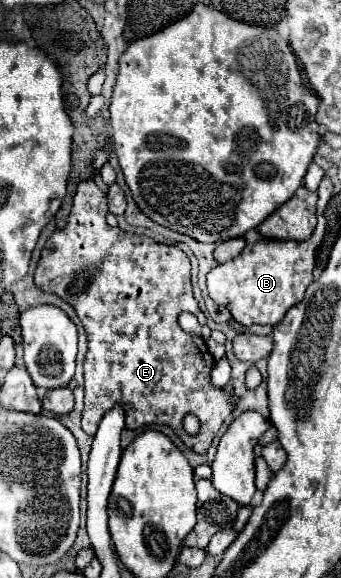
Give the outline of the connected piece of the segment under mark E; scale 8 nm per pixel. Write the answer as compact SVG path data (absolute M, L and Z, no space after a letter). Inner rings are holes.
M94 179L82 181L66 227L50 235L34 275L38 289L56 293L74 307L88 335L82 429L94 435L104 413L114 405L122 405L126 428L170 425L186 447L194 453L206 453L238 399L222 387L212 385L210 371L214 357L208 353L202 337L186 333L178 323L178 315L184 311L206 323L192 295L190 259L176 245L162 245L150 237L110 227L106 213L106 195L96 187ZM84 267L96 269L94 279L82 291L70 293L68 287L76 271ZM188 413L194 413L200 421L198 435L190 435L182 427Z

